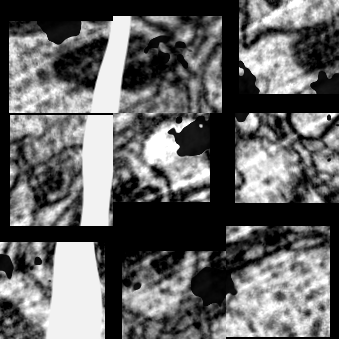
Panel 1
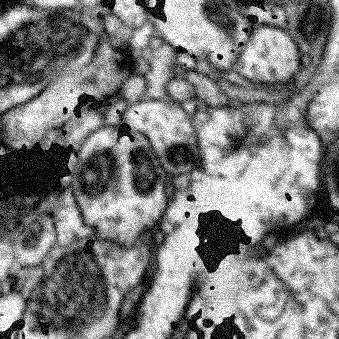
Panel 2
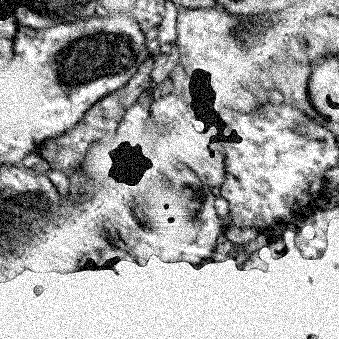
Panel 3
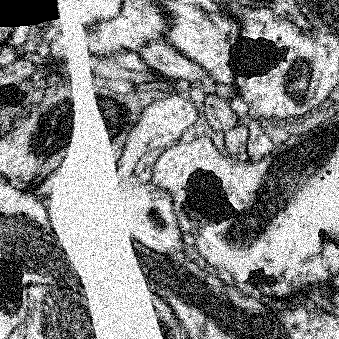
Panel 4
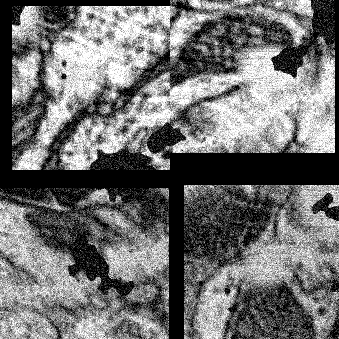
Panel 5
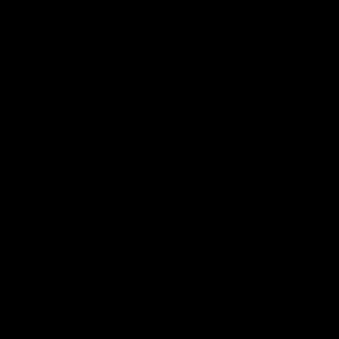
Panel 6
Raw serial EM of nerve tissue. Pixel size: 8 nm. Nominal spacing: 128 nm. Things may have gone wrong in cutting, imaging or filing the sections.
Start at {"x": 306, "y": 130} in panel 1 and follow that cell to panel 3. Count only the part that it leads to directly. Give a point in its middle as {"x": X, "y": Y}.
{"x": 335, "y": 89}

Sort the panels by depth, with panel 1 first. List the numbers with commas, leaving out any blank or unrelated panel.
1, 3, 5, 2, 4

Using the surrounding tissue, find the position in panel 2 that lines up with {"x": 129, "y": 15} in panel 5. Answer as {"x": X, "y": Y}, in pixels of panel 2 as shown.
{"x": 248, "y": 166}

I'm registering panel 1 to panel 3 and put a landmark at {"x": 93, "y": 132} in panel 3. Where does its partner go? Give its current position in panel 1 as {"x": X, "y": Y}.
{"x": 69, "y": 130}

